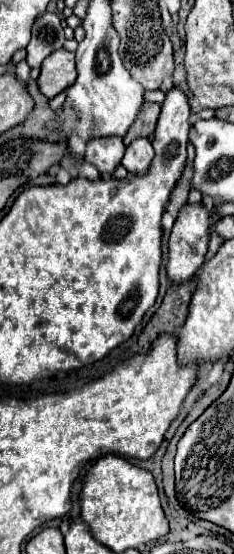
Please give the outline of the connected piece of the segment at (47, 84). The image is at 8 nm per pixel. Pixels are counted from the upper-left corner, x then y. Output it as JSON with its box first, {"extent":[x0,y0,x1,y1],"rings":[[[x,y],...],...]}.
{"extent":[38,49,76,99],"rings":[[[58,49],[44,59],[42,73],[38,77],[38,87],[42,95],[52,99],[58,93],[62,93],[66,87],[70,87],[74,81],[76,81],[74,53],[66,49]]]}

